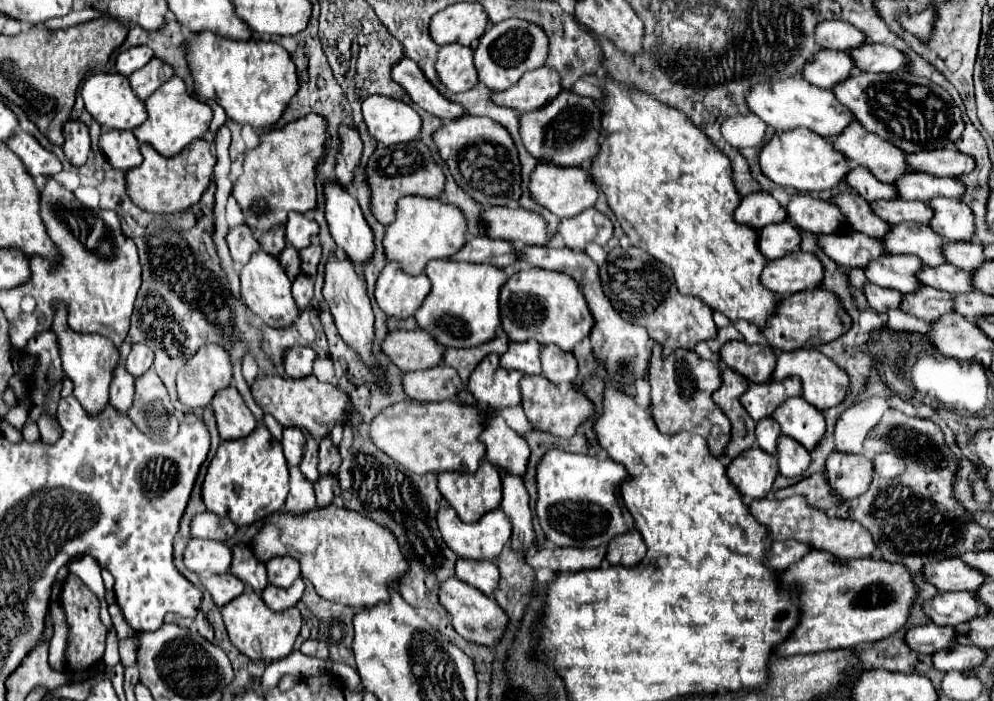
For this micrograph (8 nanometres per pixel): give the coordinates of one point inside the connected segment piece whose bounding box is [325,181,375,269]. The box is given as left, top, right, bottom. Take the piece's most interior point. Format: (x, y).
(346, 222)

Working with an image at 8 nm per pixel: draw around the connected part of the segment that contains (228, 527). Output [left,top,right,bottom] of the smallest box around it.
[191,513,235,541]

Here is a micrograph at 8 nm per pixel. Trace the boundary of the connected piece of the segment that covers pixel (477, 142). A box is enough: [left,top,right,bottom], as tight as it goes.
[433,115,521,209]

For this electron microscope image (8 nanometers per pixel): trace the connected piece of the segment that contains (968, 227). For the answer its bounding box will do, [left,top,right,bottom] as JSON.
[929,197,973,241]

